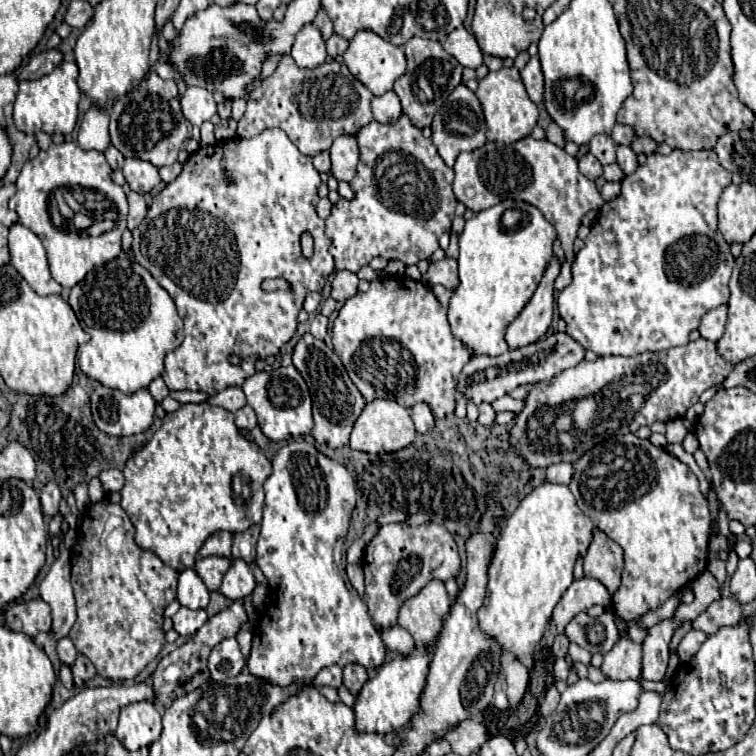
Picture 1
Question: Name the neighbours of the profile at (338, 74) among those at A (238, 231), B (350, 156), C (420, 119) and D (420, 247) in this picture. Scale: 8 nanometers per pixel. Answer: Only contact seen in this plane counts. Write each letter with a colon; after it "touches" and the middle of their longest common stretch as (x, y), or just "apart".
A: touches (283, 132)
B: touches (340, 136)
C: apart
D: touches (363, 126)

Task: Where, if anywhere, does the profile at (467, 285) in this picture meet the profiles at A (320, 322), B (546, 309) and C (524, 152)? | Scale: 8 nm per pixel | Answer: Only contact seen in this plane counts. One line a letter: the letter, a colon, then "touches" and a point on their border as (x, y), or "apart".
A: apart
B: touches (525, 305)
C: touches (529, 204)

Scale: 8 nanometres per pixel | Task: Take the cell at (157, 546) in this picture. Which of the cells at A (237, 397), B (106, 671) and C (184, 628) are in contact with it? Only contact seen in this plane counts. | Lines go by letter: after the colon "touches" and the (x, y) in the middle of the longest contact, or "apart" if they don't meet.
A: touches (220, 406)
B: touches (139, 545)
C: apart

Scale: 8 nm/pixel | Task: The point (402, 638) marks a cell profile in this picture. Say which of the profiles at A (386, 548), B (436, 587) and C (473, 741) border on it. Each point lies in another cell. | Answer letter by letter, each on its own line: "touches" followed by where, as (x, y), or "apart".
A: touches (388, 628)
B: touches (408, 632)
C: apart

